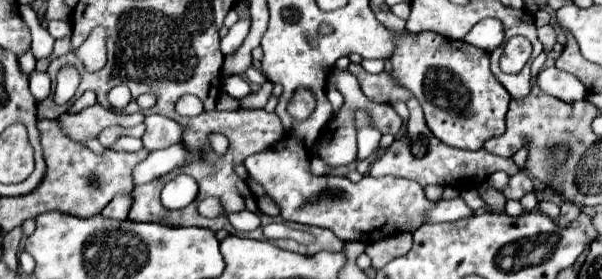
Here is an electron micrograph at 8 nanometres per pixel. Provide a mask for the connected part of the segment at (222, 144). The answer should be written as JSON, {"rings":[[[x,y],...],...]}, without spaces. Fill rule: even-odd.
{"rings":[[[211,134],[209,136],[211,146],[219,154],[223,155],[229,146],[228,139],[222,134]]]}

